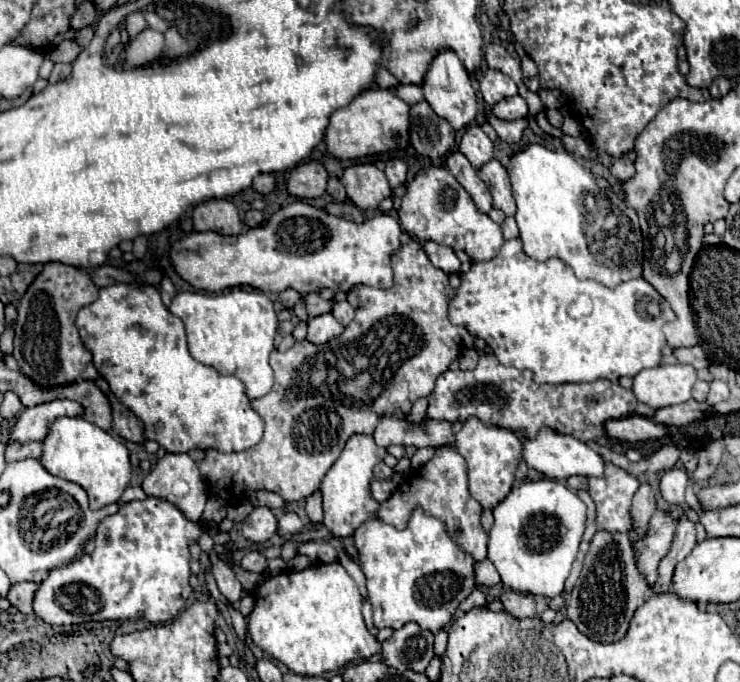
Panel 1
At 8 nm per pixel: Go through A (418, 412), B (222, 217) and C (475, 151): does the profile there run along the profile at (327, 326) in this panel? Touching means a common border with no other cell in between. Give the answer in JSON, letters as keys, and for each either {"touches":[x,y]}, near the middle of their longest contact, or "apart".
{"A":"apart","B":"apart","C":"apart"}

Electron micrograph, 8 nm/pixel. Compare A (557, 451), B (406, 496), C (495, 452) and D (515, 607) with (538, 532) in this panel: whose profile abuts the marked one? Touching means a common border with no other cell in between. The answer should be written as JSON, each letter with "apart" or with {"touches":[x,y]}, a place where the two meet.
{"A":{"touches":[554,478]},"B":{"touches":[487,545]},"C":{"touches":[505,497]},"D":{"touches":[521,591]}}

